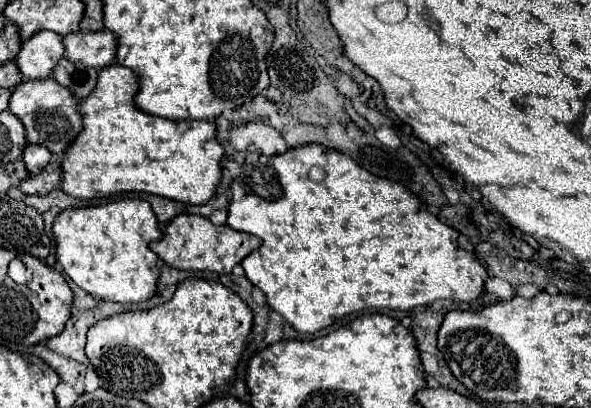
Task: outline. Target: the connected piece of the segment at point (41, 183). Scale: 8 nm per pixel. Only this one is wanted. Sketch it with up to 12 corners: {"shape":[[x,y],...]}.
{"shape":[[59,162],[19,184],[23,194],[49,194],[61,180]]}

